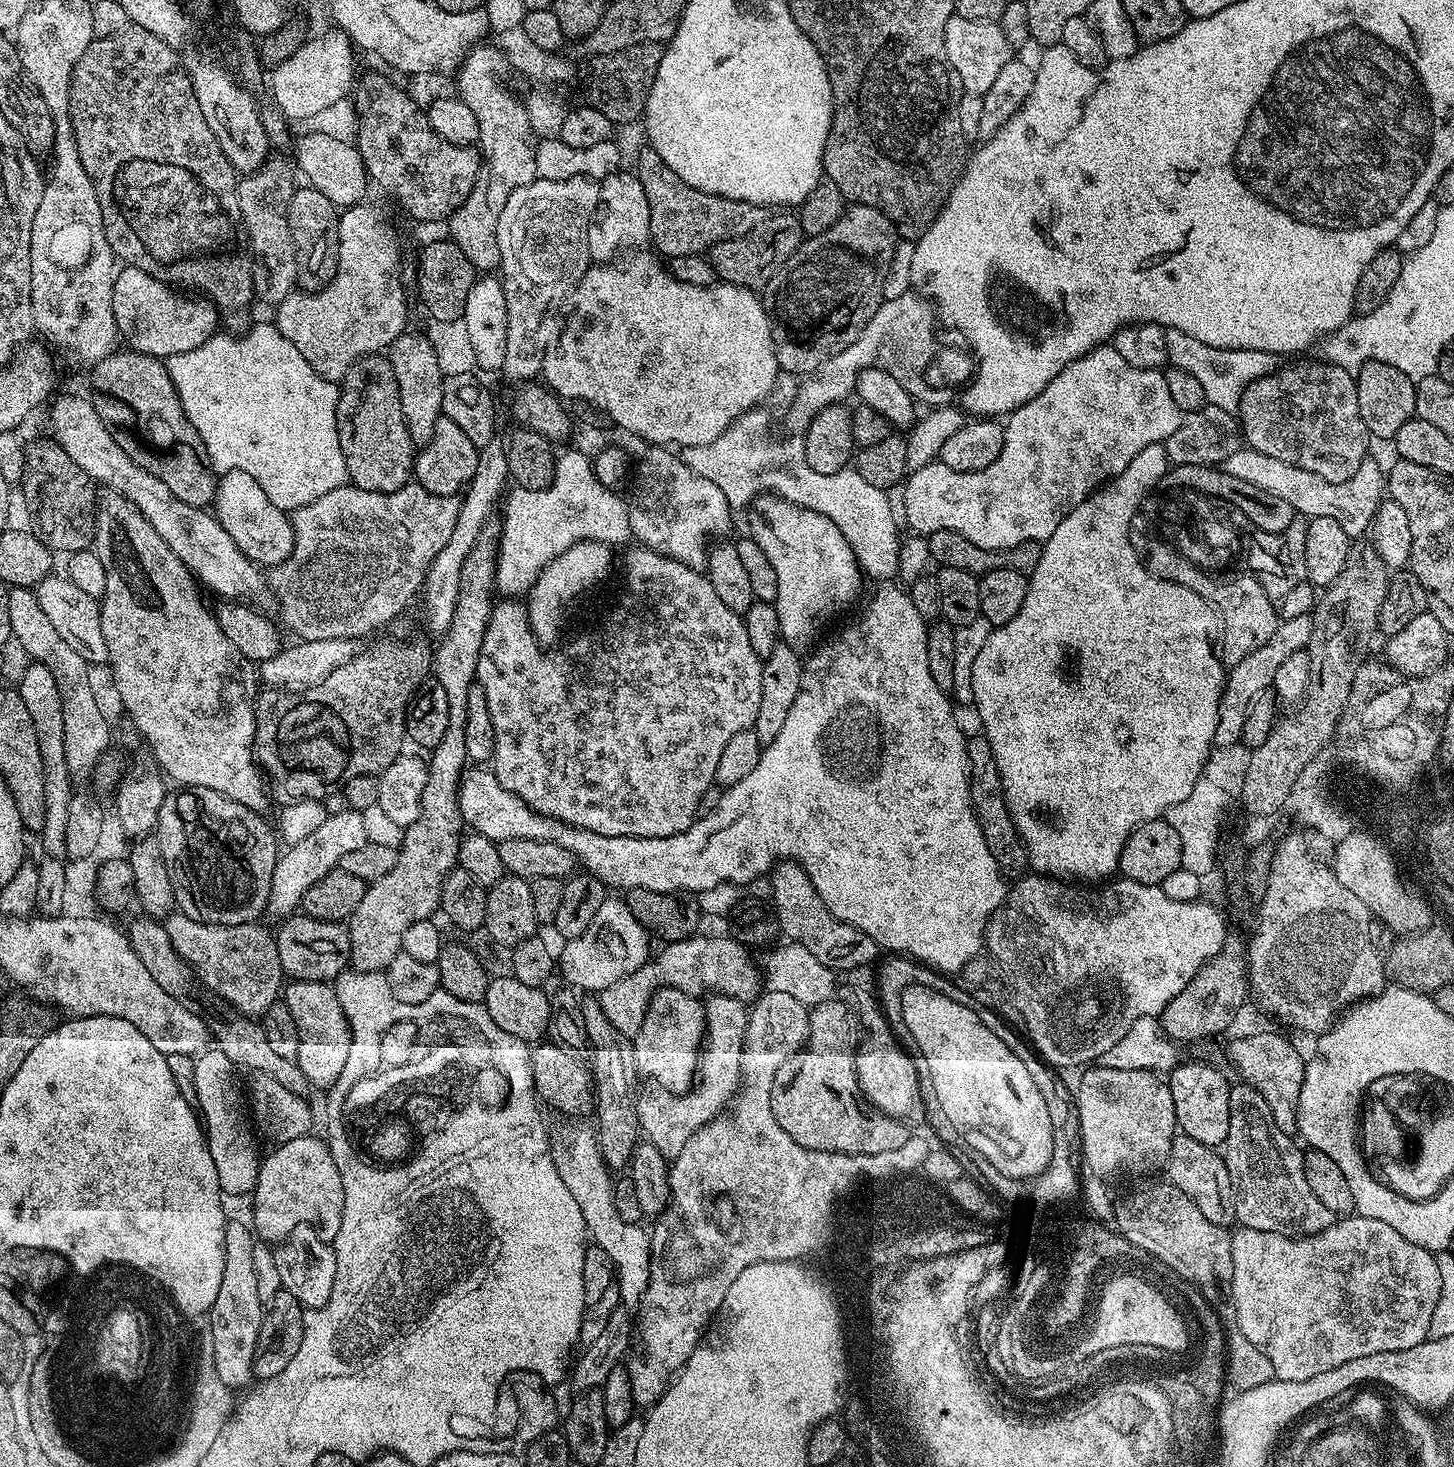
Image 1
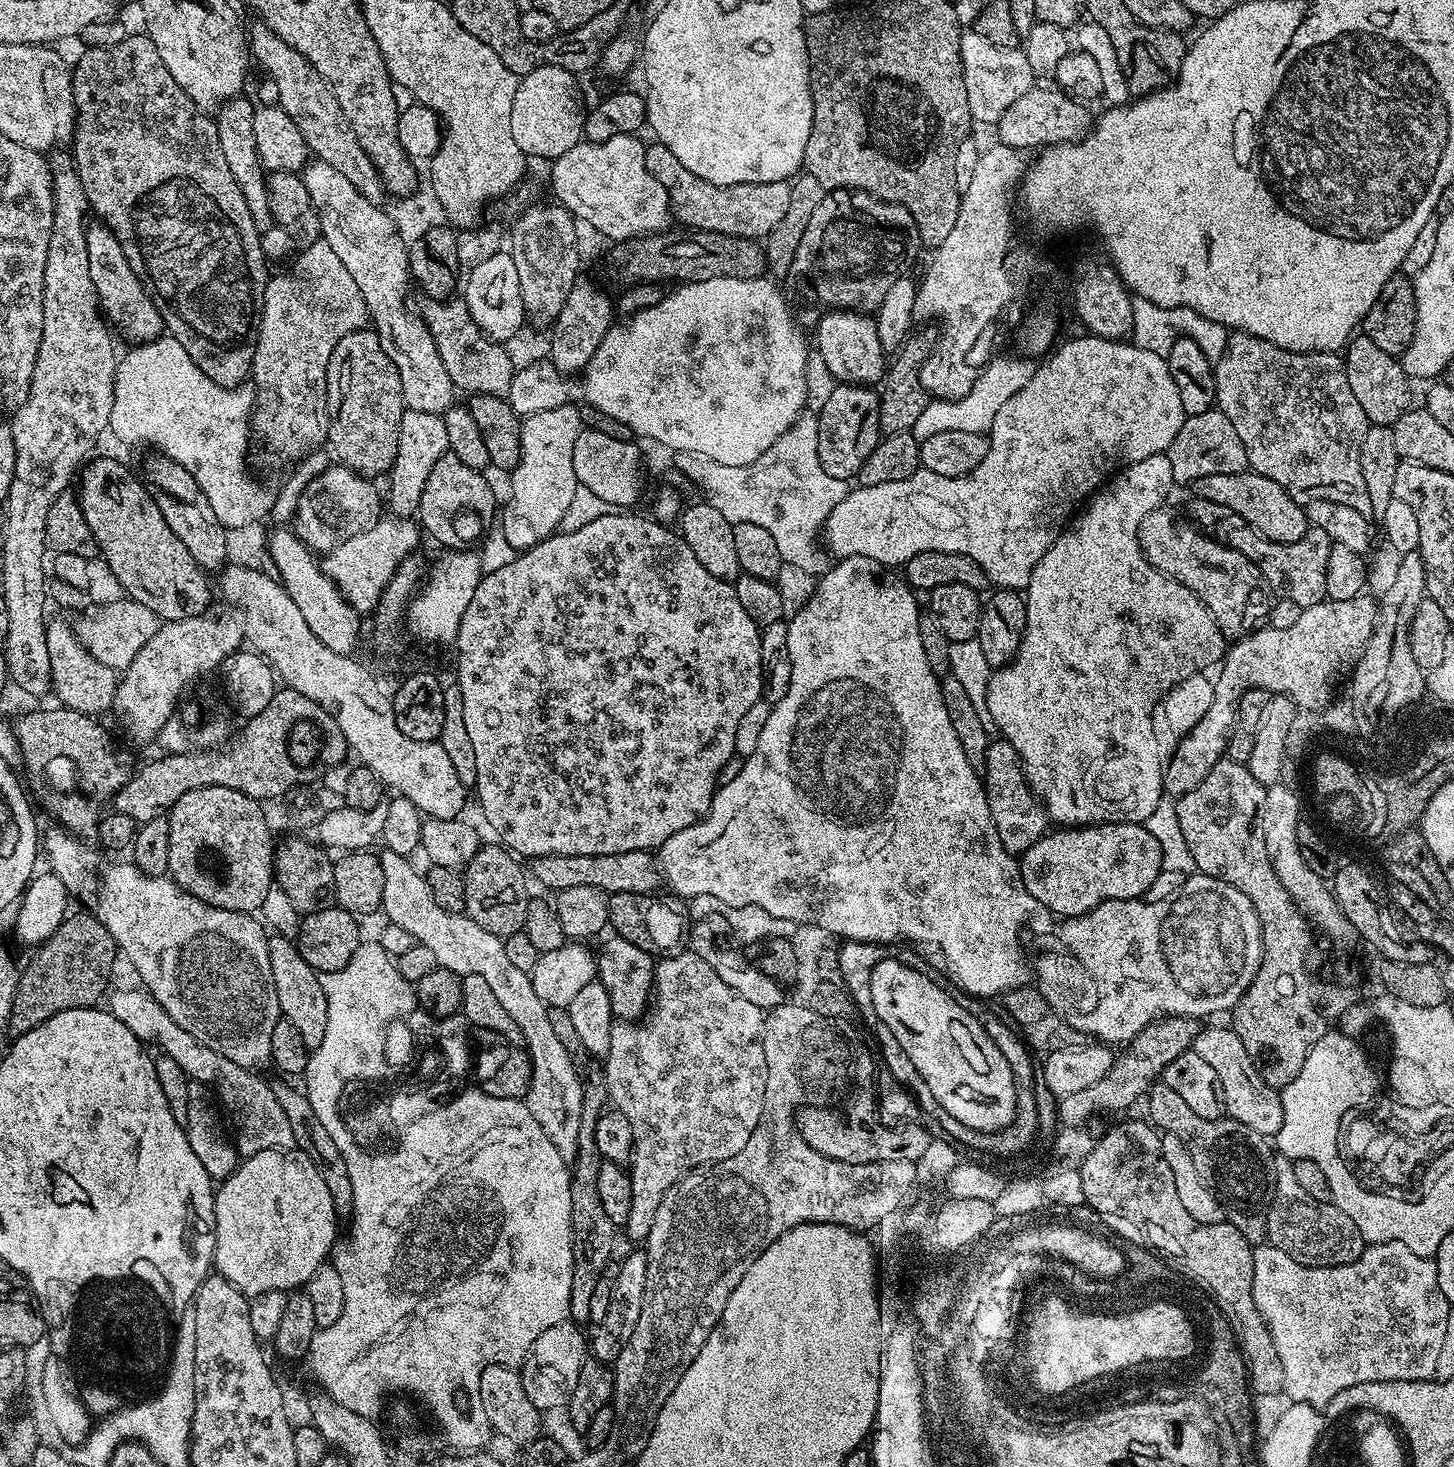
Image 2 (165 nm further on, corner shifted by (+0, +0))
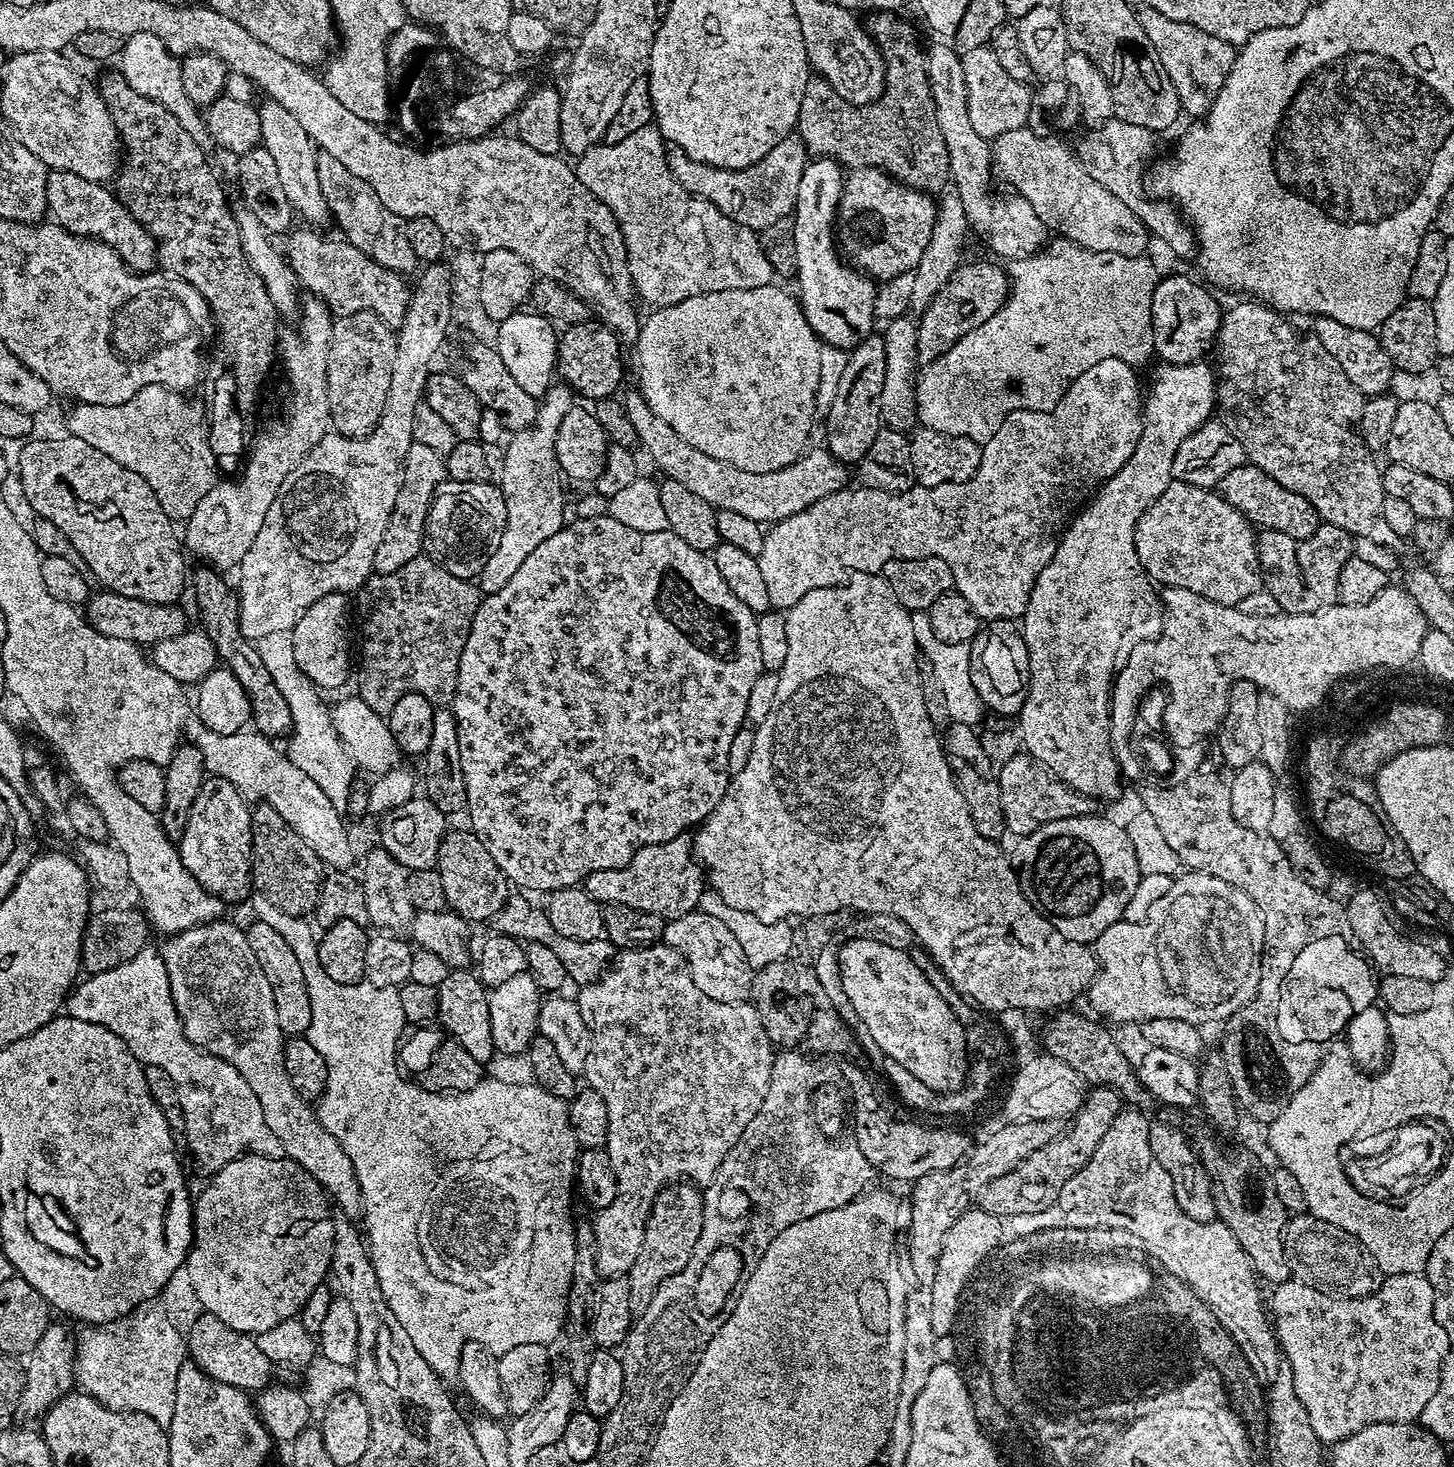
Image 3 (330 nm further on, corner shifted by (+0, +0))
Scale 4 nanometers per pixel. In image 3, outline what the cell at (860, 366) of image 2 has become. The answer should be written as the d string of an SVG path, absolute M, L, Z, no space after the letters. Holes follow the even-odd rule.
M813 159L806 166L802 174L802 183L798 186L796 211L792 216L794 222L794 251L798 253L798 266L794 277L795 283L800 283L798 299L804 310L804 317L814 334L819 336L825 345L832 348L851 350L857 348L866 337L873 335L875 324L878 324L876 315L877 281L866 272L852 267L847 263L838 247L838 209L840 199L844 193L844 180L828 180L833 165L827 159Z

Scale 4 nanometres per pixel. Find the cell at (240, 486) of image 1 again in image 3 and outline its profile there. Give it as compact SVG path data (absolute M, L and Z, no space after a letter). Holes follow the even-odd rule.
M331 592L326 594L326 598L318 598L318 602L311 604L302 614L302 618L298 618L298 622L292 628L295 661L298 662L302 674L306 674L306 678L312 680L320 690L340 688L347 680L349 683L350 677L353 675L352 632L354 636L354 628L353 625L352 628L348 625L348 612L350 616L349 597L342 592Z

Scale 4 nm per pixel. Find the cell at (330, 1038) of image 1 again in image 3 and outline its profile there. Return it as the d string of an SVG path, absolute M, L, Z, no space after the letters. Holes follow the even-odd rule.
M256 920L252 922L252 925L247 925L246 931L250 950L254 950L254 958L258 960L258 966L262 966L262 974L266 974L266 982L270 982L270 990L274 990L274 1010L278 1010L278 1026L280 1027L281 1033L285 1037L305 1035L310 1026L310 990L306 990L306 974L302 974L302 966L298 963L298 954L294 954L294 950L286 943L286 938L282 938L282 934L278 934L278 930L274 930L274 926L266 926L266 922Z

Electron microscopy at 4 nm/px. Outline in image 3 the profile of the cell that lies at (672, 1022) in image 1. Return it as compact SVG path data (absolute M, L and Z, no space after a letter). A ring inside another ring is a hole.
M524 894L509 895L508 900L502 906L502 910L494 918L495 931L501 936L513 936L521 942L542 942L542 946L550 946L556 957L566 966L566 974L569 981L576 986L592 984L598 977L603 976L606 966L611 965L614 959L614 946L606 938L591 940L590 942L578 942L574 938L562 938L554 926L550 926L550 918L543 907L535 908L528 904L529 897Z

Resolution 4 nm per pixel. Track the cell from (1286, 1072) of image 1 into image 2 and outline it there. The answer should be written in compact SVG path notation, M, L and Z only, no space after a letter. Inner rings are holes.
M1204 1026L1194 1038L1191 1051L1196 1052L1198 1058L1204 1059L1218 1073L1218 1082L1222 1082L1225 1113L1231 1119L1242 1122L1242 1126L1258 1130L1258 1134L1262 1134L1265 1138L1275 1137L1284 1117L1280 1092L1271 1088L1260 1077L1258 1070L1252 1065L1250 1054L1246 1054L1246 1046L1242 1046L1242 1038L1238 1038L1238 1034L1228 1026L1224 1028Z

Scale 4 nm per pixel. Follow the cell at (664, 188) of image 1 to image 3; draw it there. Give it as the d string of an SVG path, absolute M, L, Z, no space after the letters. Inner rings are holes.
M799 134L782 137L774 150L770 150L770 154L748 168L710 166L706 162L690 158L690 154L686 154L681 148L672 146L668 149L668 165L674 178L682 182L687 192L718 206L718 210L722 210L726 218L753 230L774 226L774 222L795 213L798 186L802 183L802 174L809 162L809 150Z

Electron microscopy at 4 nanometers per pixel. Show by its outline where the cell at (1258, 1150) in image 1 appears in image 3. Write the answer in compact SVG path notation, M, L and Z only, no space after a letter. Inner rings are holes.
M1296 1214L1289 1219L1284 1228L1284 1258L1288 1262L1289 1273L1295 1279L1306 1286L1314 1286L1314 1290L1319 1292L1349 1300L1374 1294L1385 1278L1378 1262L1374 1262L1374 1254L1370 1254L1358 1238L1311 1214Z

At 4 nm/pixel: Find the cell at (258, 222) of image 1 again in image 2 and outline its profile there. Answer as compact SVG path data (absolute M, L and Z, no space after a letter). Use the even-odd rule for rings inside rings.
M241 94L226 100L215 113L218 142L222 142L222 154L230 166L230 174L234 174L234 182L238 182L238 190L242 190L242 198L246 198L246 206L257 226L268 226L273 223L270 198L268 197L268 176L264 164L260 161L258 146L254 142L254 114L256 108L253 101Z

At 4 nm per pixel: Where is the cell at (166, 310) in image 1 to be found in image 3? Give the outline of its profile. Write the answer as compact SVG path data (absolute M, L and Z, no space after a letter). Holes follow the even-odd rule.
M49 171L46 178L46 202L48 203L48 212L51 219L70 234L103 240L104 243L109 244L119 254L124 265L132 272L146 273L157 271L156 244L153 240L150 238L139 240L136 236L120 236L123 232L128 232L131 228L134 228L134 221L131 214L126 210L126 206L118 199L111 187L105 186L103 183L95 180L77 180L76 176L69 172Z

